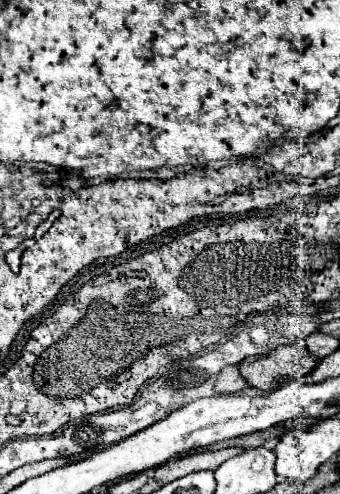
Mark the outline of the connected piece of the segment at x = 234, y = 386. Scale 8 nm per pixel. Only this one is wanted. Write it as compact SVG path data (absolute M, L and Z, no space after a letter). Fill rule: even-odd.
M224 366L214 382L218 394L238 394L246 386L246 380L240 376L236 366Z

